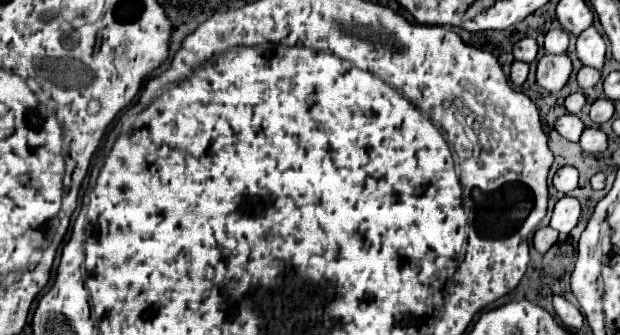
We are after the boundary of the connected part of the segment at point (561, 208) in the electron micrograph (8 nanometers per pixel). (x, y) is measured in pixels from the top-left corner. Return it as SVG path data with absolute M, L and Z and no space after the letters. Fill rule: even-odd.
M570 195L558 199L558 203L556 203L554 211L552 211L550 227L556 229L556 231L562 233L562 235L568 235L568 233L576 227L578 219L580 219L580 211L582 211L582 209L580 209L578 199L574 199L574 197L570 197Z

